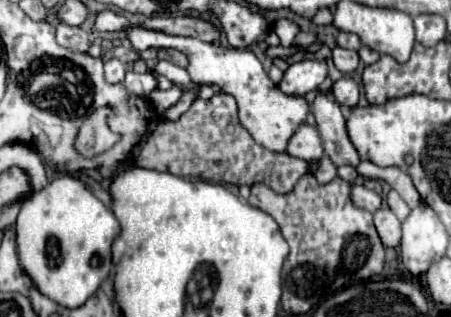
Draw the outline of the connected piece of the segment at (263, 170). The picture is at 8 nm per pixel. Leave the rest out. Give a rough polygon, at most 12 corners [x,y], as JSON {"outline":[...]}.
{"outline":[[236,100],[162,120],[134,166],[288,194],[308,170],[238,122]]}

